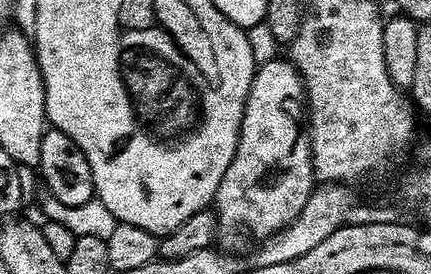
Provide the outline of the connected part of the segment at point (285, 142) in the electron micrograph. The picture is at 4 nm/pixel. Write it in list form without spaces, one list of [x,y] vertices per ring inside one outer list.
[[[290,59],[267,60],[264,64],[262,61],[249,86],[233,162],[229,162],[229,170],[225,170],[225,178],[221,178],[221,186],[217,186],[213,201],[213,211],[219,223],[218,247],[224,252],[243,254],[243,251],[246,253],[252,246],[277,235],[295,221],[301,210],[305,210],[305,202],[309,202],[316,180],[311,167],[309,113],[301,74]]]

